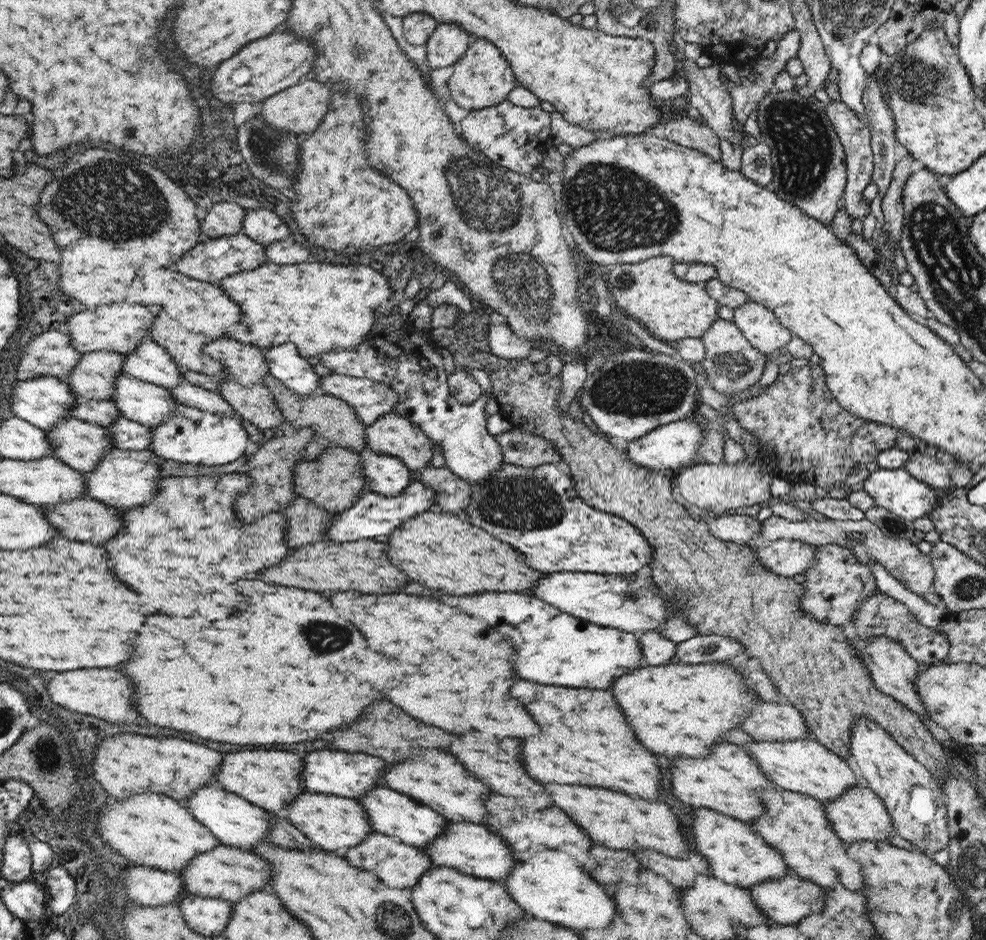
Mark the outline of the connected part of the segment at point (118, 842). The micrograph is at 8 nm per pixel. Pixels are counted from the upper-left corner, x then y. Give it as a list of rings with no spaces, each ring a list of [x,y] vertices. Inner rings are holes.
[[[143,792],[142,794],[135,794],[126,800],[108,803],[100,813],[97,829],[103,840],[108,842],[114,850],[120,852],[122,856],[129,859],[130,863],[160,871],[180,873],[180,870],[184,871],[188,867],[188,864],[195,856],[221,845],[221,841],[214,832],[198,819],[195,819],[181,801],[158,793]]]

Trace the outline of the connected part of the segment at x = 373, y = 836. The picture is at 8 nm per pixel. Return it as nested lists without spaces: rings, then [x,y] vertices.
[[[374,831],[367,836],[365,842],[345,850],[343,855],[350,865],[362,871],[372,872],[379,881],[384,882],[389,888],[398,889],[414,889],[422,875],[432,867],[433,862],[423,849],[407,845],[396,837]]]

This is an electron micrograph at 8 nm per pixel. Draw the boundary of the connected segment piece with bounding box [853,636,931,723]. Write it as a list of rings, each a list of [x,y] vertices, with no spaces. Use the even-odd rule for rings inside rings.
[[[876,636],[867,640],[857,639],[853,645],[855,646],[855,651],[859,654],[860,660],[862,660],[862,664],[870,671],[876,688],[888,696],[894,697],[894,700],[901,702],[912,712],[915,712],[923,723],[930,722],[931,716],[927,713],[915,683],[923,666],[906,652],[906,649],[898,640],[887,636]]]

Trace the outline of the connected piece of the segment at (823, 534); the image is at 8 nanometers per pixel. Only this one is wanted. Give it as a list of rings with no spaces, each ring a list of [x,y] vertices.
[[[772,516],[761,523],[759,535],[752,540],[744,542],[750,548],[754,545],[759,545],[764,540],[776,539],[794,539],[801,540],[805,543],[821,546],[825,544],[838,544],[850,548],[855,557],[863,564],[875,564],[877,562],[880,566],[886,569],[888,574],[894,578],[901,580],[908,589],[914,594],[924,596],[930,592],[934,582],[934,567],[931,563],[930,555],[922,553],[916,544],[913,544],[909,539],[895,539],[886,536],[884,532],[880,531],[874,524],[869,521],[850,521],[850,520],[826,520],[825,522],[802,521],[789,522],[780,518],[780,516]]]

